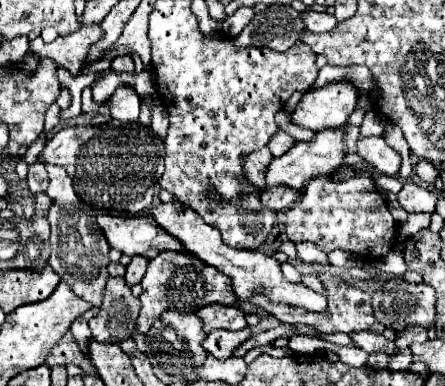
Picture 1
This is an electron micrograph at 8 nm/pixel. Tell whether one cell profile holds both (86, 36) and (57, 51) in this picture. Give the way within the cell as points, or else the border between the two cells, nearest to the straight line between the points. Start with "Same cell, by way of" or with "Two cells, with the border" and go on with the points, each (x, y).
Same cell, by way of (71, 45)

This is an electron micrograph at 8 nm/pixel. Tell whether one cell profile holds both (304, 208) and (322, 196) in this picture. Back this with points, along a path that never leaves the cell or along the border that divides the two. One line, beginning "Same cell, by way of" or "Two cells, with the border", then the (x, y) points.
Same cell, by way of (318, 204)

